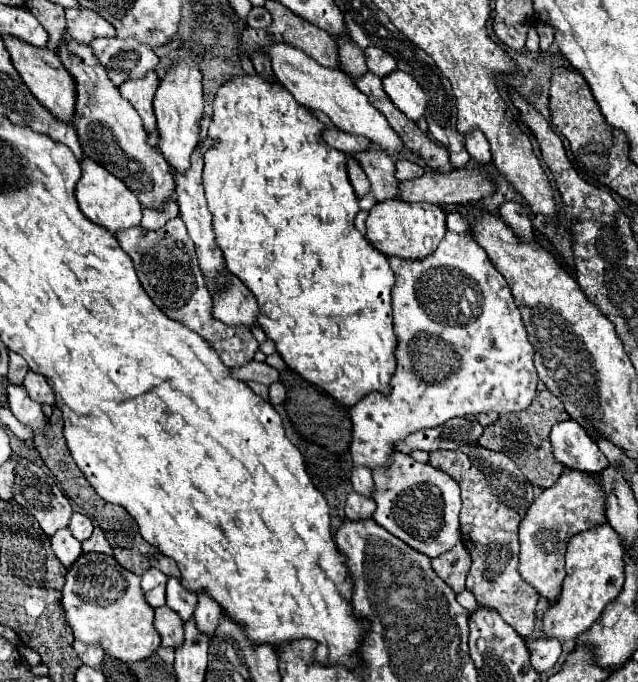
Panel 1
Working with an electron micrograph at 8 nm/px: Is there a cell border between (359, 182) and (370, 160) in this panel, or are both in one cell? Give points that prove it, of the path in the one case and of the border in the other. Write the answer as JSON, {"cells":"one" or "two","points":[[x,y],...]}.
{"cells":"two","points":[[351,156],[358,161],[364,174],[368,177],[371,191]]}

